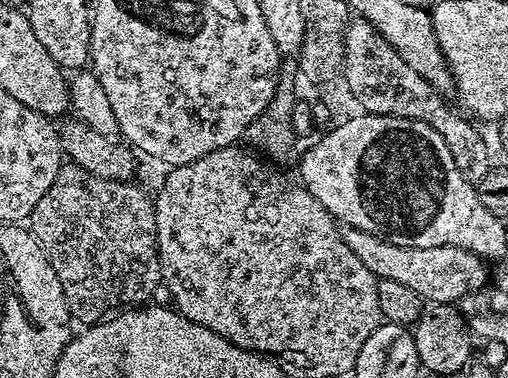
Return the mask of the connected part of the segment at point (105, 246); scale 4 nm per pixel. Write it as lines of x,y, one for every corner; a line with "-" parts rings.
64,165
59,168
57,177
53,177
53,185
49,185
45,197
37,201
29,220
29,230
35,240
41,245
45,257
49,257
49,265
53,265
53,273
57,273
57,281
61,281
61,289
65,293
67,308
72,320
79,325
98,323
118,312
120,309
131,309
136,305
143,305
155,290
160,290
161,276
159,274
159,251
155,248
155,205
150,194
146,195
139,187
134,187
134,182
121,179
106,179
91,175
74,165

